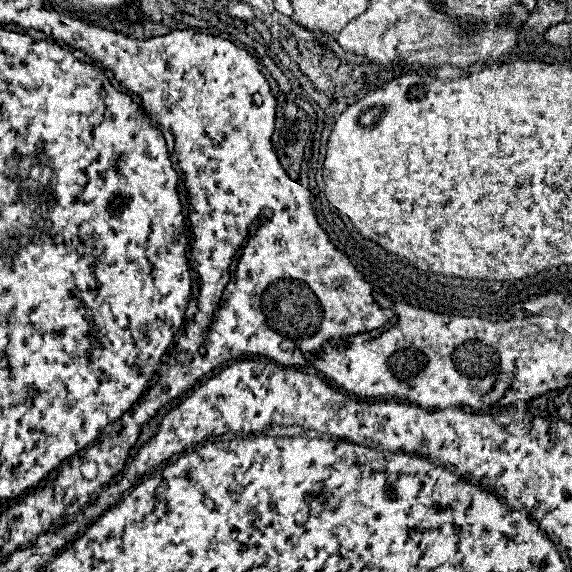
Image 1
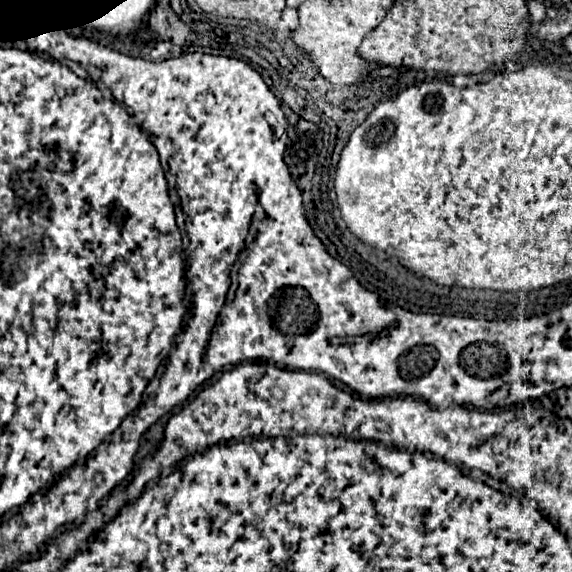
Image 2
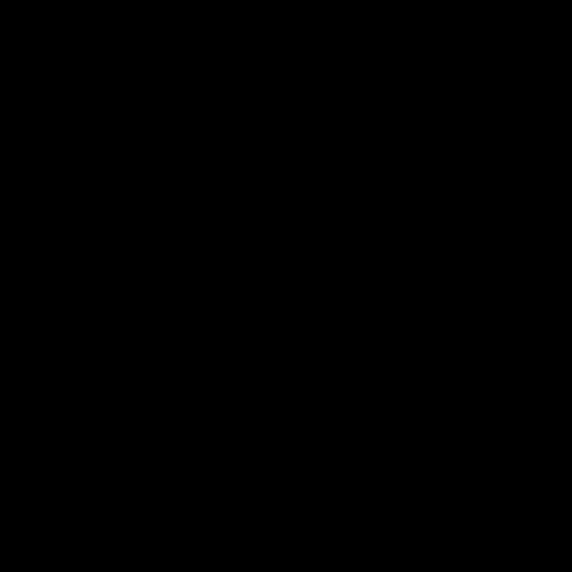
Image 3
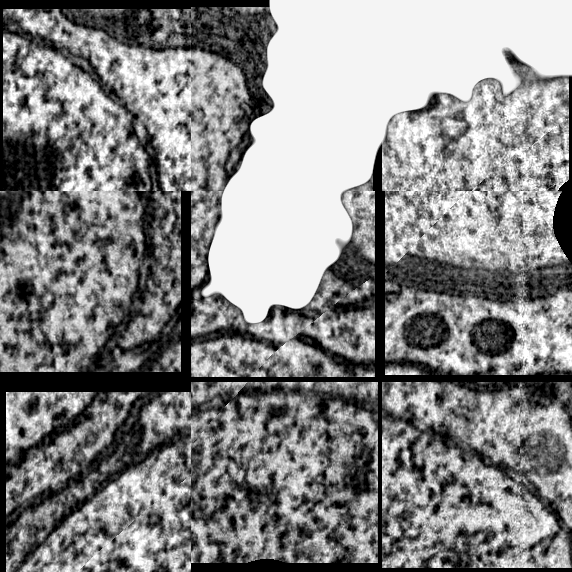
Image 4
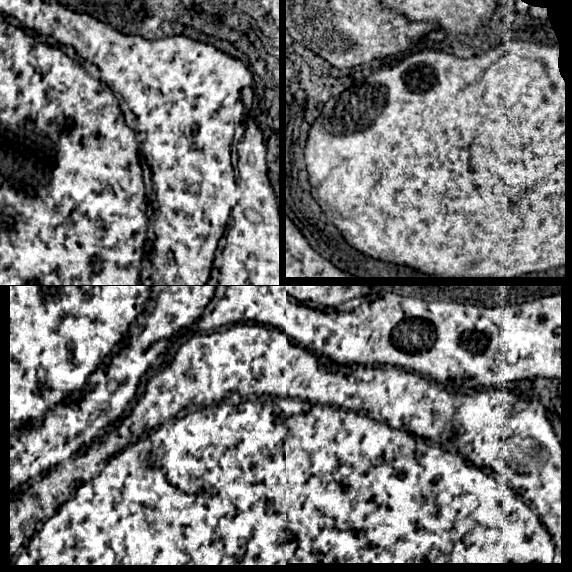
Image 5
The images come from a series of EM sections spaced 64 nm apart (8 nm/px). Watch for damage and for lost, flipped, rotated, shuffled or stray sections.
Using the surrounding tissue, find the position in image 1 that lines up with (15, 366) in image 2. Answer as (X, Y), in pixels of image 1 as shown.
(10, 354)

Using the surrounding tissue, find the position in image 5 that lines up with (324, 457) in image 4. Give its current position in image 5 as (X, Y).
(310, 463)

